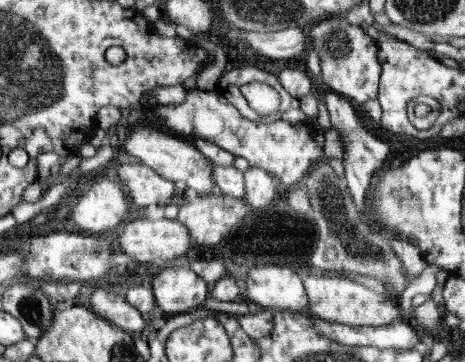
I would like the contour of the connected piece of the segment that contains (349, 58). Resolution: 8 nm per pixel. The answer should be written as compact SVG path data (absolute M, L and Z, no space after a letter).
M336 16L320 21L308 34L308 48L318 52L318 62L322 73L318 78L330 87L332 92L342 94L348 100L358 101L361 105L368 100L378 99L378 82L382 67L378 62L377 45L366 34L367 28L352 26L345 16Z

